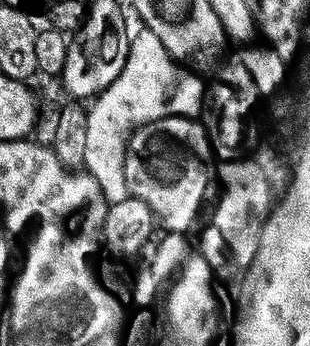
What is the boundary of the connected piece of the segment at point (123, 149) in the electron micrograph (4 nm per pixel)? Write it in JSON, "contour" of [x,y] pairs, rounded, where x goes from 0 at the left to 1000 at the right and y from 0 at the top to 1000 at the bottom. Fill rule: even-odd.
{"contour":[[[484,87],[426,95],[416,165],[374,228],[294,295],[277,355],[277,448],[268,486],[297,503],[348,592],[387,587],[413,558],[406,457],[429,373],[526,338],[629,341],[648,324],[665,266],[655,246],[584,179],[558,173],[519,116]]]}

